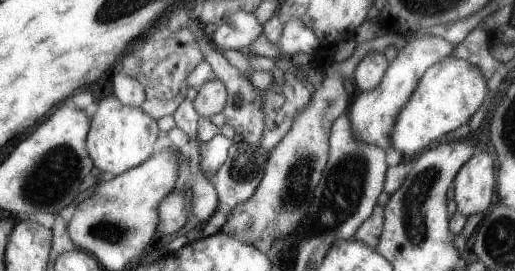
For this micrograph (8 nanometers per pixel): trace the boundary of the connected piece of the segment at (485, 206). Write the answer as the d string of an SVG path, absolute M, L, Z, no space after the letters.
M489 152L474 154L465 162L454 179L457 212L468 217L489 211L496 199L496 166L496 160Z

